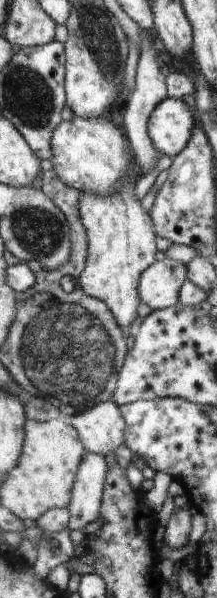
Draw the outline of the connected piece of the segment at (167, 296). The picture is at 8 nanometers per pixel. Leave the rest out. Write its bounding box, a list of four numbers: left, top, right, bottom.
[139,257,188,310]

